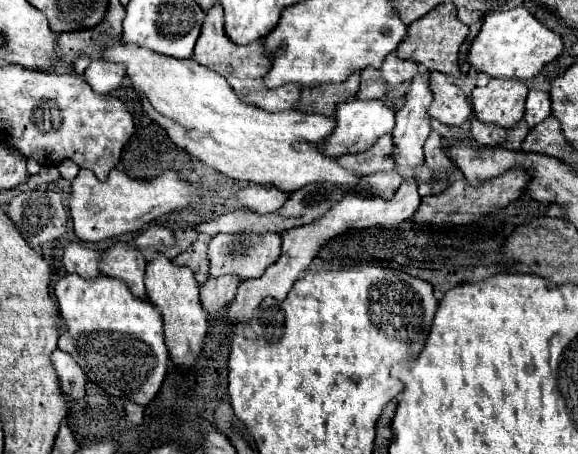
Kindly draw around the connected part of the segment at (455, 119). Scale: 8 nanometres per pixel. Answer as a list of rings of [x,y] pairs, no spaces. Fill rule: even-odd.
[[[429,72],[433,102],[427,110],[431,118],[447,124],[451,128],[459,128],[467,122],[471,114],[471,106],[463,94],[463,90],[449,82],[449,78],[441,72]]]

